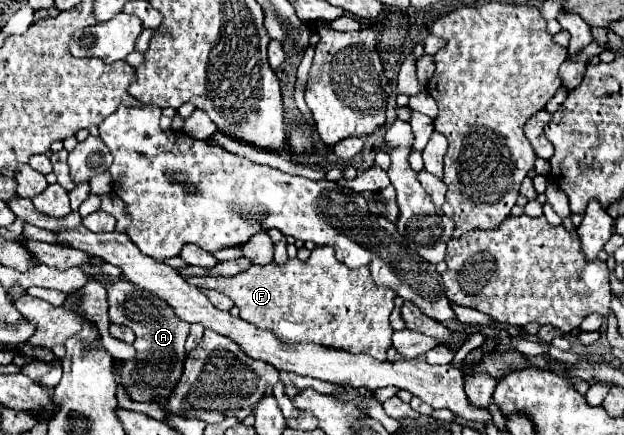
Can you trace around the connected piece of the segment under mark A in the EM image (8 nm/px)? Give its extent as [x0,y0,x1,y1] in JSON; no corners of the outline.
[107,281,189,403]

